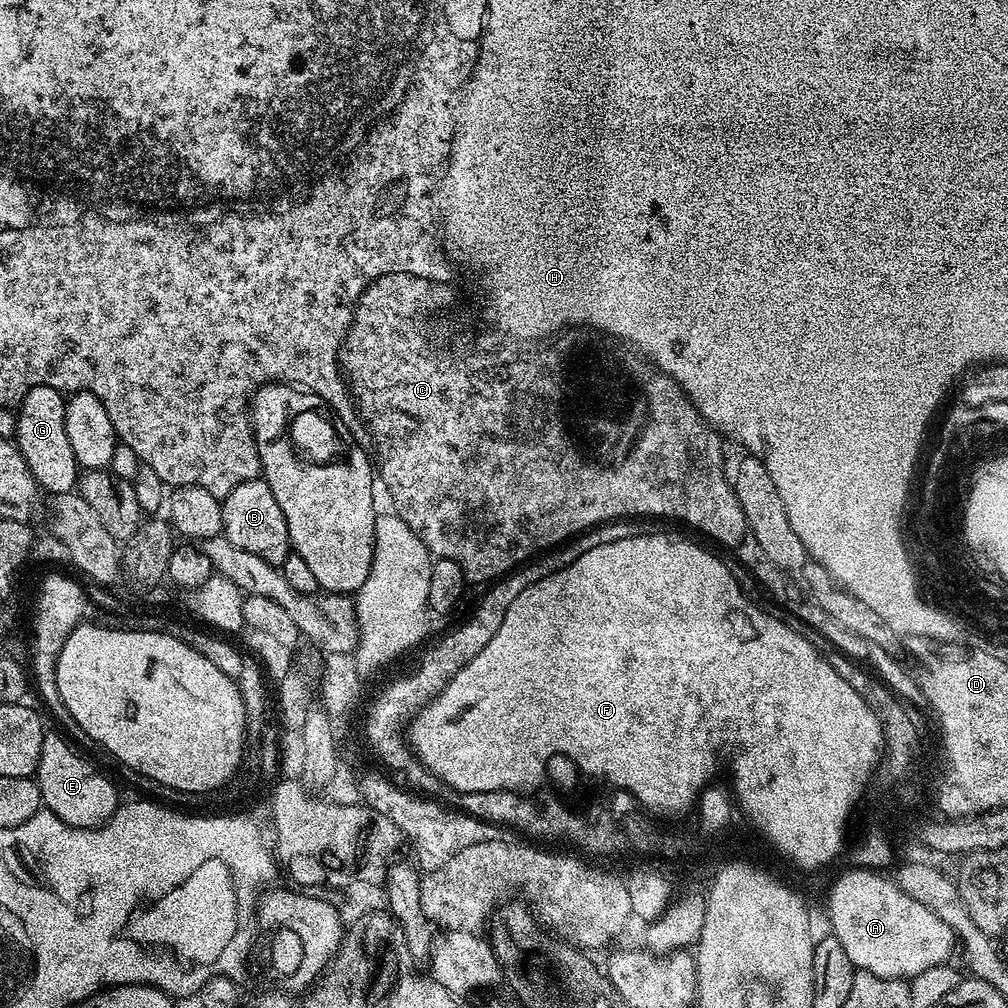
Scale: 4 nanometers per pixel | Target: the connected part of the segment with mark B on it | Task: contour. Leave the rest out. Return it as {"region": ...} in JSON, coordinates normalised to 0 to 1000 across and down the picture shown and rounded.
{"region":[[[261,474],[245,476],[232,482],[232,486],[228,486],[228,490],[221,493],[219,510],[220,530],[232,542],[254,550],[261,558],[273,562],[282,561],[288,551],[290,535],[286,529],[284,514],[272,495],[272,490],[268,490],[268,482]]]}

